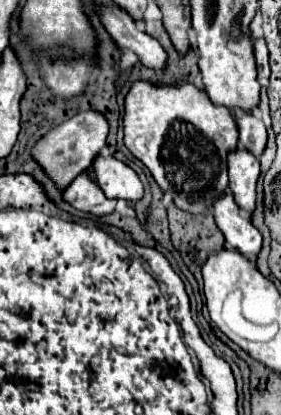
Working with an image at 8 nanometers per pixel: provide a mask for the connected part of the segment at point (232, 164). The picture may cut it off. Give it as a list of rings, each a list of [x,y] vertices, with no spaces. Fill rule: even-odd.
[[[235,148],[227,158],[229,166],[229,188],[235,196],[239,208],[249,214],[255,210],[255,184],[259,178],[259,160],[253,158],[247,150]]]

